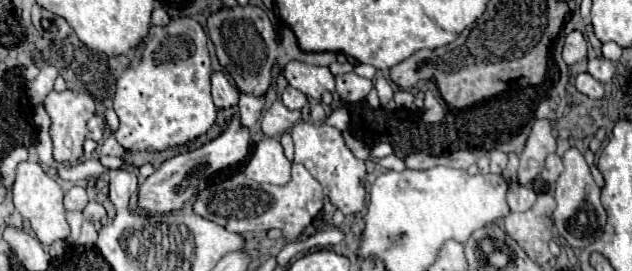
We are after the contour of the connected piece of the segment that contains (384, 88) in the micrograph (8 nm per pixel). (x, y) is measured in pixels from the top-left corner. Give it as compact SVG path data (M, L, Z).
M375 78L375 90L377 90L377 94L379 94L381 106L385 108L387 102L391 102L391 98L393 98L393 88L391 88L389 80L387 80L387 78Z

